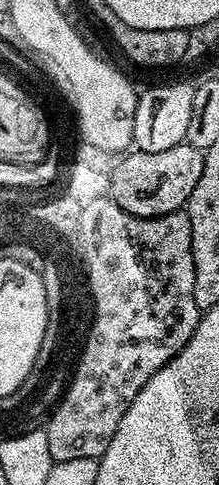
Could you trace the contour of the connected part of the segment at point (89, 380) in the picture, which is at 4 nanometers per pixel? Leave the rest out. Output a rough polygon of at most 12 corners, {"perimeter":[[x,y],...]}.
{"perimeter":[[84,201],[98,322],[45,423],[102,458],[201,317],[186,212]]}

